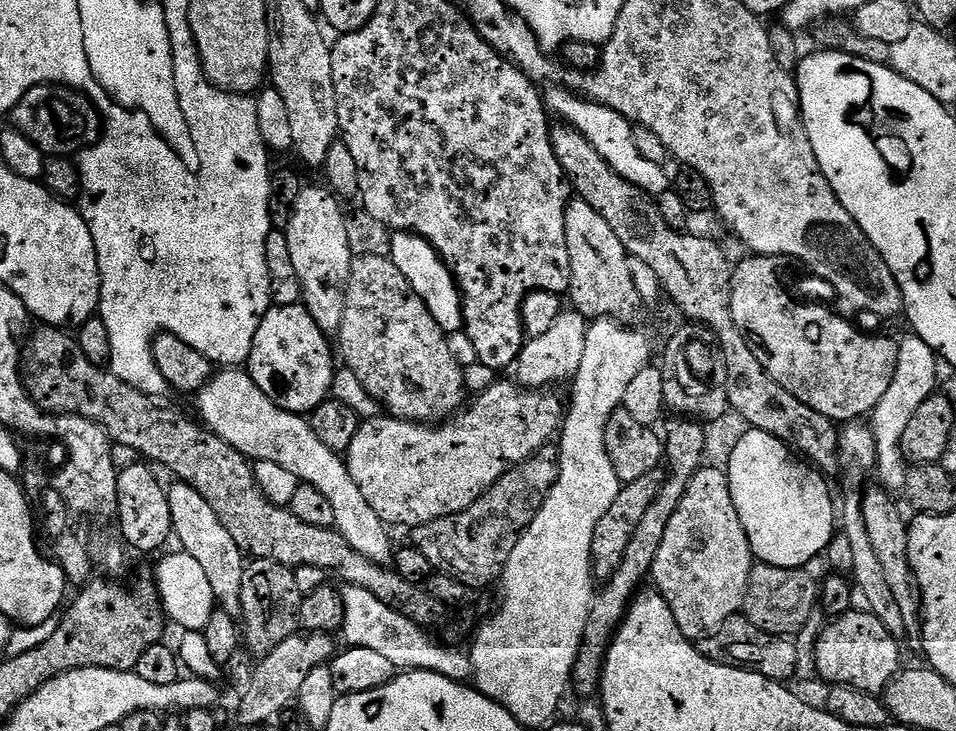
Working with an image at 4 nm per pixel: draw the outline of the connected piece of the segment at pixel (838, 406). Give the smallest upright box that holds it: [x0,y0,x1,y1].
[732,254,899,422]

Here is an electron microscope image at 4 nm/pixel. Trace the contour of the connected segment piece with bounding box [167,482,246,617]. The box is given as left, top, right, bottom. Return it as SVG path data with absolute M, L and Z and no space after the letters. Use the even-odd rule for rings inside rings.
M183 482L173 483L173 488L167 489L168 501L170 502L170 518L172 519L172 531L175 539L180 539L179 547L190 554L190 558L195 558L206 574L210 587L214 590L214 598L217 605L230 615L240 616L240 599L242 598L242 574L246 567L245 553L240 551L240 547L230 538L230 533L222 522L218 522L218 514L194 490Z

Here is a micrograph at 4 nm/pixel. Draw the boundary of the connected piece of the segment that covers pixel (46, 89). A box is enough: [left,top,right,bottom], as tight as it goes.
[10,84,102,157]

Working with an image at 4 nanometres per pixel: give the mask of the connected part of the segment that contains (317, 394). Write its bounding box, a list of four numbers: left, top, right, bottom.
[246,303,334,414]

